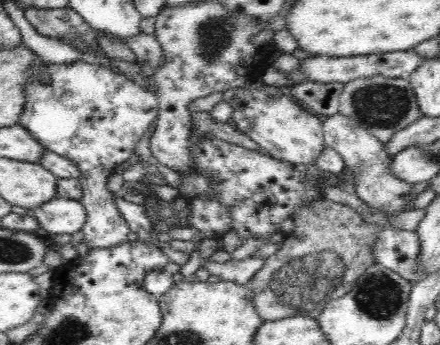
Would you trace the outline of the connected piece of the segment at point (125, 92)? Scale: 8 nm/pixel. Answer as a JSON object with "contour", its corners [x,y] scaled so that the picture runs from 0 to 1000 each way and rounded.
{"contour":[[[191,177],[141,186],[114,180],[102,191],[73,191],[61,206],[61,217],[66,217],[66,238],[59,252],[59,304],[43,333],[41,359],[57,368],[102,432],[157,461],[177,487],[177,525],[186,539],[186,571],[180,583],[198,617],[186,664],[189,701],[202,719],[243,719],[291,701],[291,681],[298,675],[295,655],[273,620],[259,586],[257,559],[241,545],[241,525],[261,501],[259,490],[268,478],[282,467],[295,467],[309,420],[355,351],[361,328],[355,270],[314,249],[309,238],[289,229],[282,214],[268,214],[259,203],[250,206],[250,197],[227,186]]]}

